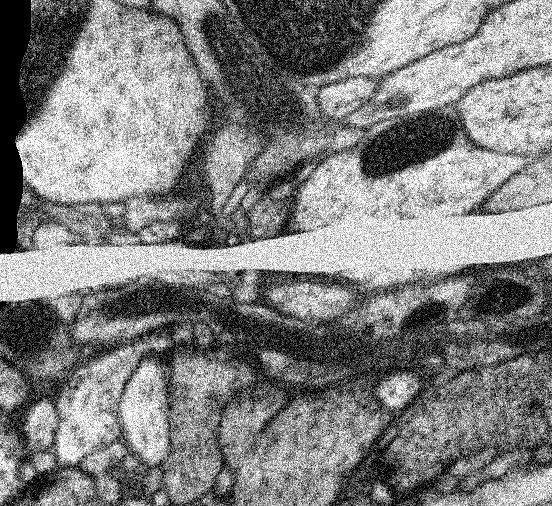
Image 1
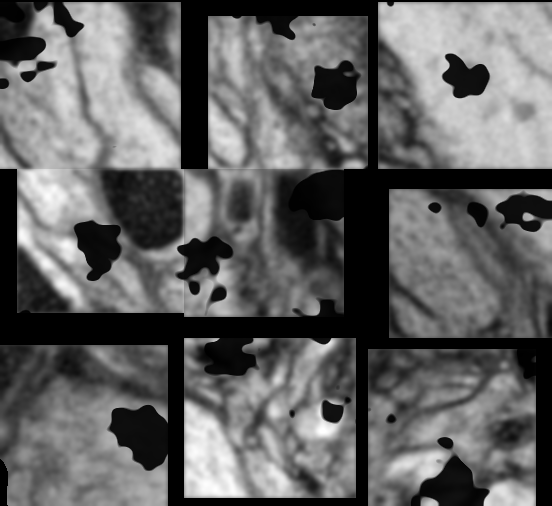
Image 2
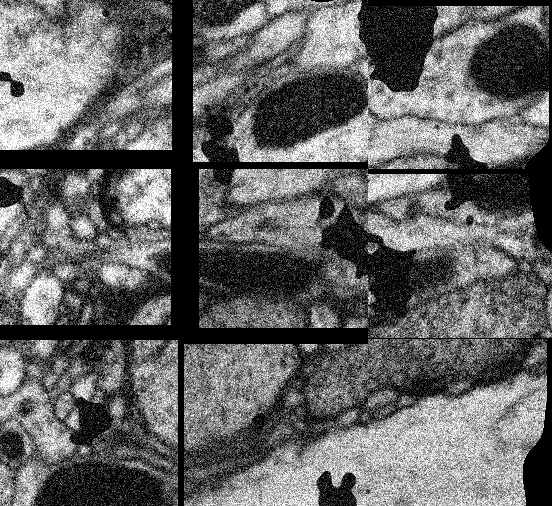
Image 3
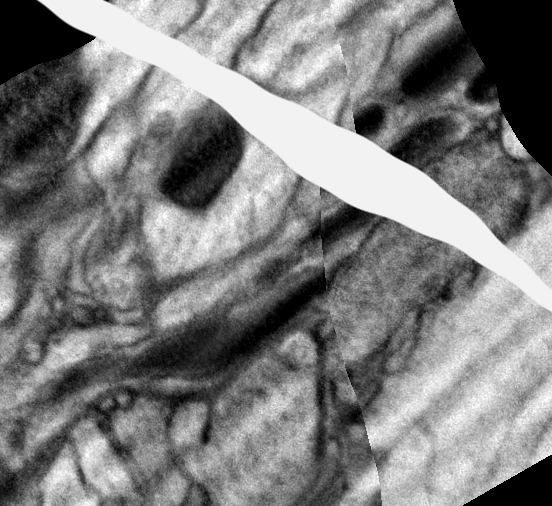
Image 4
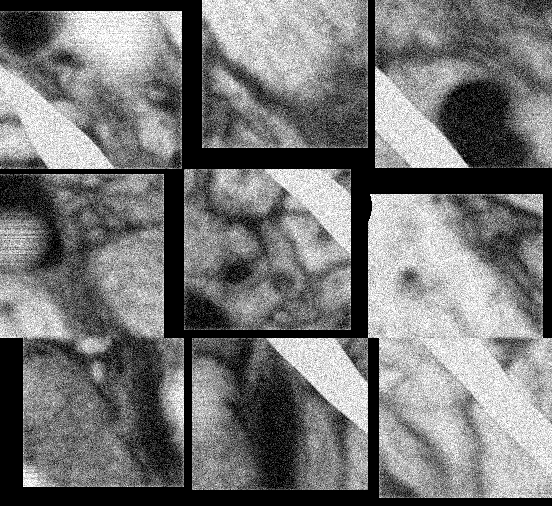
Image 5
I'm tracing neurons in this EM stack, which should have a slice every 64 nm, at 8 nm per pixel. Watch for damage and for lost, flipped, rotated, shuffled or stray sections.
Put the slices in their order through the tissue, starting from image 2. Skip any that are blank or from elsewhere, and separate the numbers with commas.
2, 3, 5, 4, 1

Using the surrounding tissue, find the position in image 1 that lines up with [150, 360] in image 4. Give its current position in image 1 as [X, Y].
[258, 326]

